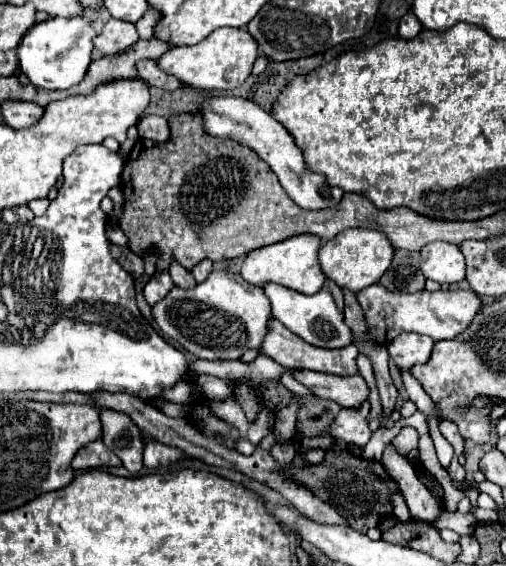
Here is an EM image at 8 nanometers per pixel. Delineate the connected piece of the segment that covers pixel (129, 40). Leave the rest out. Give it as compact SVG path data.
M111 18L103 26L103 32L93 40L93 44L103 54L117 54L117 52L129 48L131 44L135 44L137 40L139 40L139 34L137 34L135 24Z

